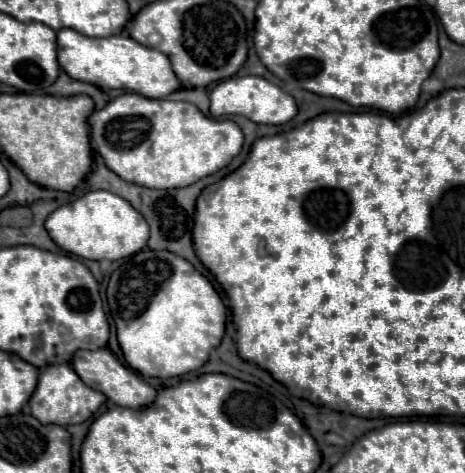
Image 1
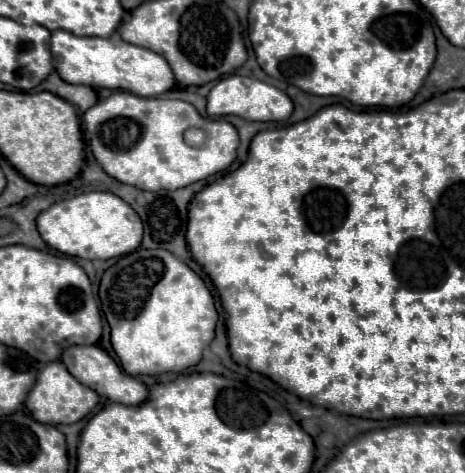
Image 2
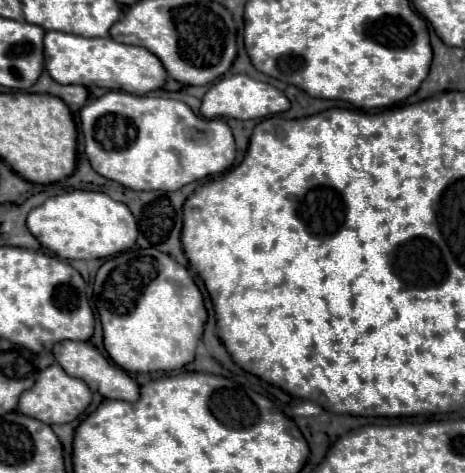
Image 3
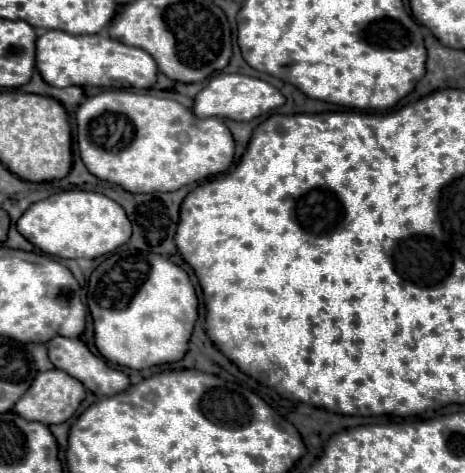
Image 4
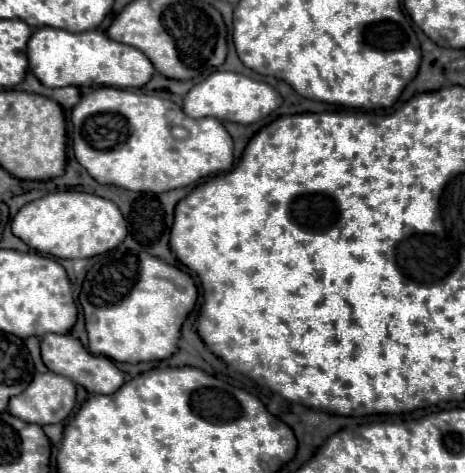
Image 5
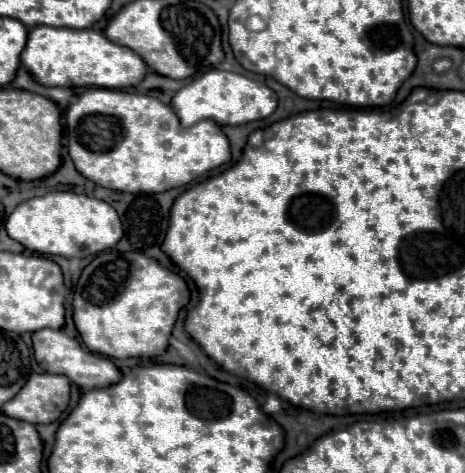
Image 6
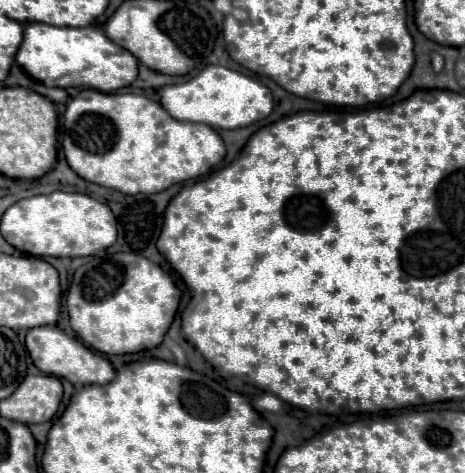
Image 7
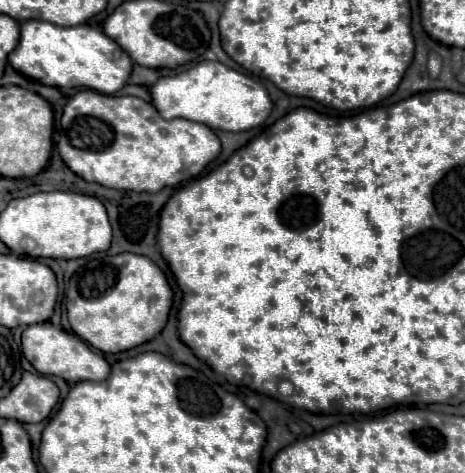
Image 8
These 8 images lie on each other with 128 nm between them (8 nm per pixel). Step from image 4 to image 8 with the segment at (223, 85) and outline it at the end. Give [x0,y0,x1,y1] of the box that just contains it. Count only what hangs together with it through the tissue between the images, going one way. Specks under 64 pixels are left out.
[150,60,272,132]

